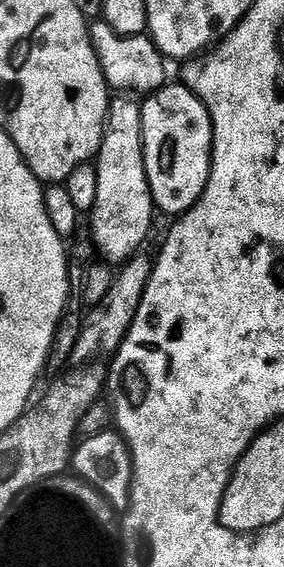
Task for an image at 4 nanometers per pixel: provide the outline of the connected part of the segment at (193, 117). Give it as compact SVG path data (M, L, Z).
M187 85L179 86L161 86L155 93L149 94L152 96L148 100L143 100L140 110L144 130L144 164L152 190L152 202L156 204L157 212L165 211L171 217L185 215L198 202L208 187L208 178L212 172L212 114Z

